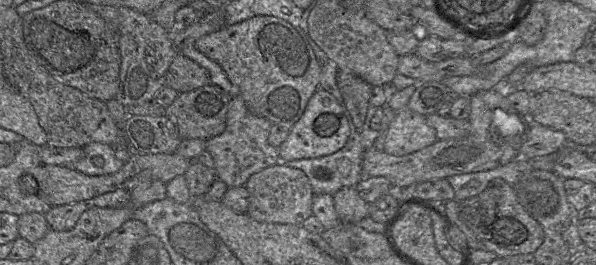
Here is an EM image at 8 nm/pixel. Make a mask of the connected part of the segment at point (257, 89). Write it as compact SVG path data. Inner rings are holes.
M256 16L202 36L194 46L223 68L247 108L272 124L283 123L292 127L300 119L309 99L319 88L321 70L313 50L299 32L285 20L272 16Z

